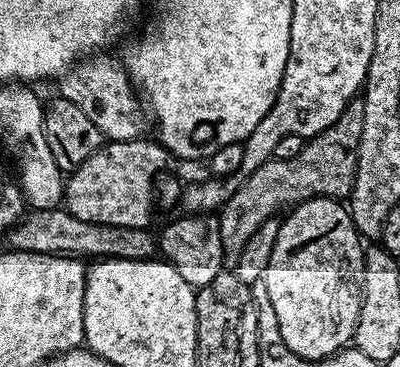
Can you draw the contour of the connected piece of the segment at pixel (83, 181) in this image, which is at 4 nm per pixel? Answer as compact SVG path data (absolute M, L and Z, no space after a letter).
M139 139L137 141L106 141L102 148L97 149L88 159L84 159L84 163L80 163L80 167L69 174L64 181L64 208L72 215L76 215L76 219L84 219L88 223L100 223L101 225L111 225L112 227L136 227L137 229L147 228L151 223L150 216L154 213L154 176L165 167L169 161L172 161L172 155L157 140Z

